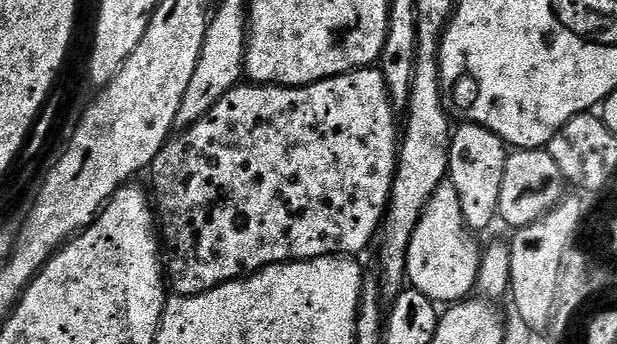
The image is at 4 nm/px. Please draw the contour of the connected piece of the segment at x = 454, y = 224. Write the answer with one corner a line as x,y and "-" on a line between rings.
451,183
439,185
434,191
434,195
426,203
422,219
410,239
407,284
437,303
443,303
443,301
448,301
444,303
459,303
465,300
471,294
468,292
473,292
476,289
482,256
481,246
476,246
475,240
477,241
477,238
464,222
462,203
458,199
458,191
454,191

